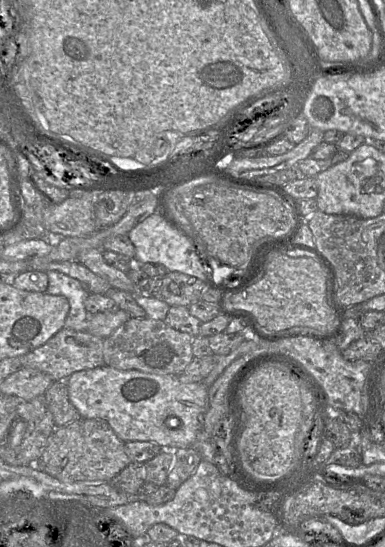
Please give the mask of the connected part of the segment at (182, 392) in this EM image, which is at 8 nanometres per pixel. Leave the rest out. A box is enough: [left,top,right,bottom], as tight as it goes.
[66,366,208,450]

